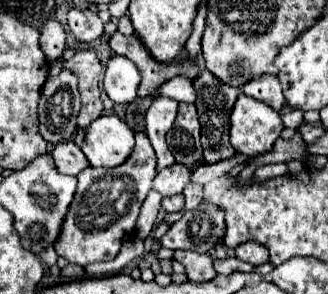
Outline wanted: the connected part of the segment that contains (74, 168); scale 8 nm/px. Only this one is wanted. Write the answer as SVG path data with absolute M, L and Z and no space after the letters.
M61 141L59 145L53 145L51 157L57 169L65 175L79 175L85 167L89 167L87 157L83 157L83 151L73 141Z

